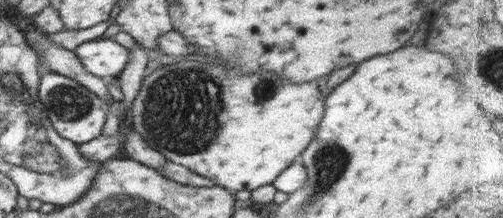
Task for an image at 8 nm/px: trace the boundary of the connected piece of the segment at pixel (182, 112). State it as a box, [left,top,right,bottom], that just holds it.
[131,57,325,193]

